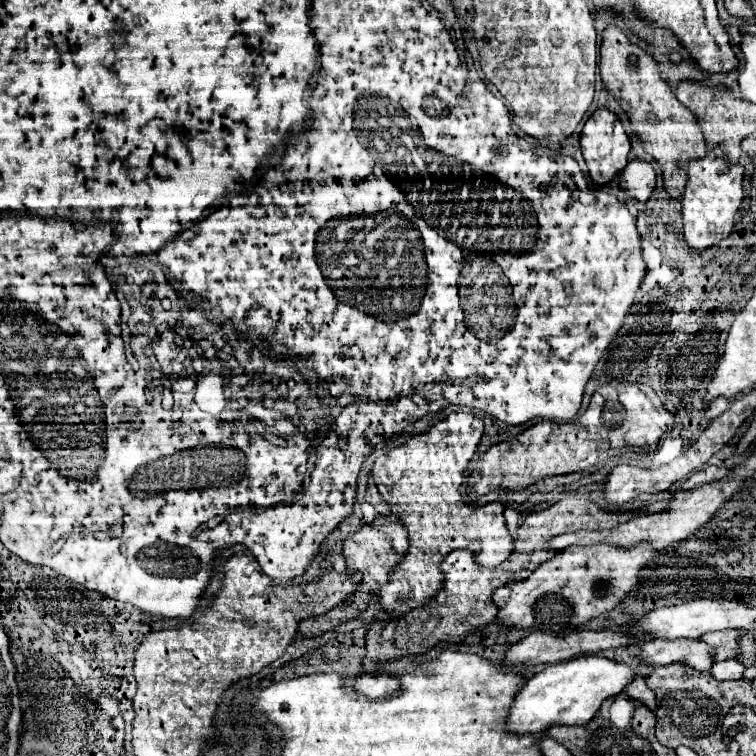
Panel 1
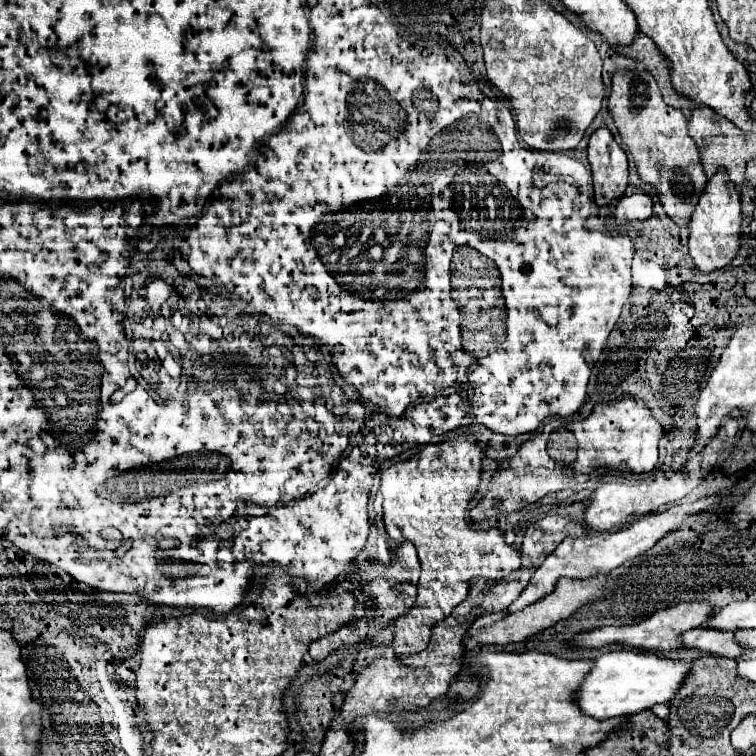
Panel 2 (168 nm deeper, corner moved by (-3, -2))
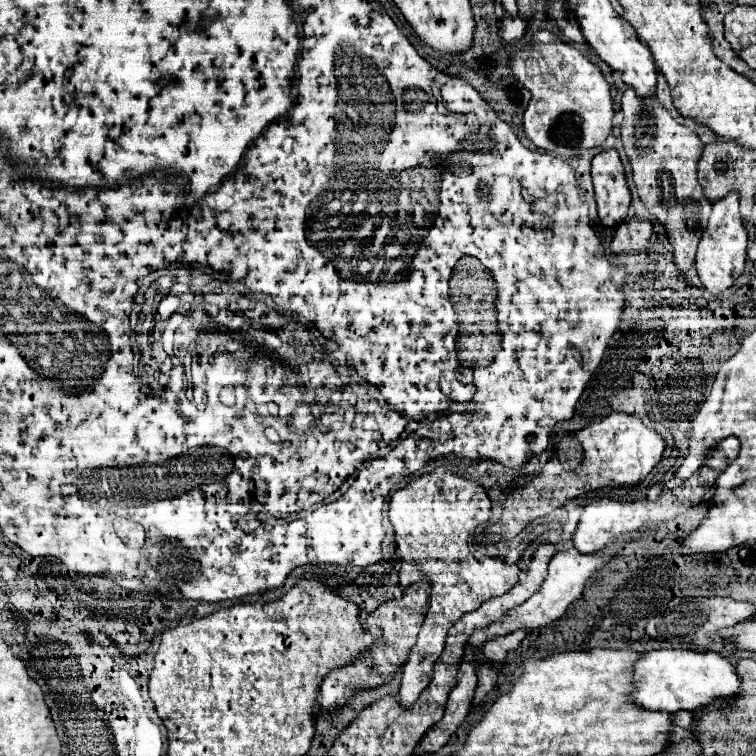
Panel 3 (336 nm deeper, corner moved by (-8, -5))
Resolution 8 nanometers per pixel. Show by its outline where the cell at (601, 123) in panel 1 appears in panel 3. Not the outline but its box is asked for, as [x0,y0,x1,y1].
[592,150,630,228]

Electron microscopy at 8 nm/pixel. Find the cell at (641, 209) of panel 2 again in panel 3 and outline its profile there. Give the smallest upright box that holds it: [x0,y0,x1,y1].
[610,220,652,254]

